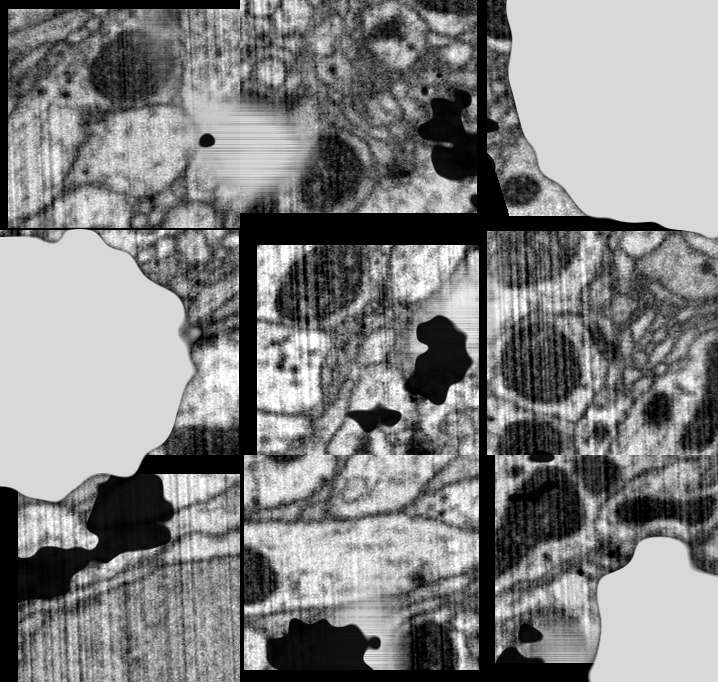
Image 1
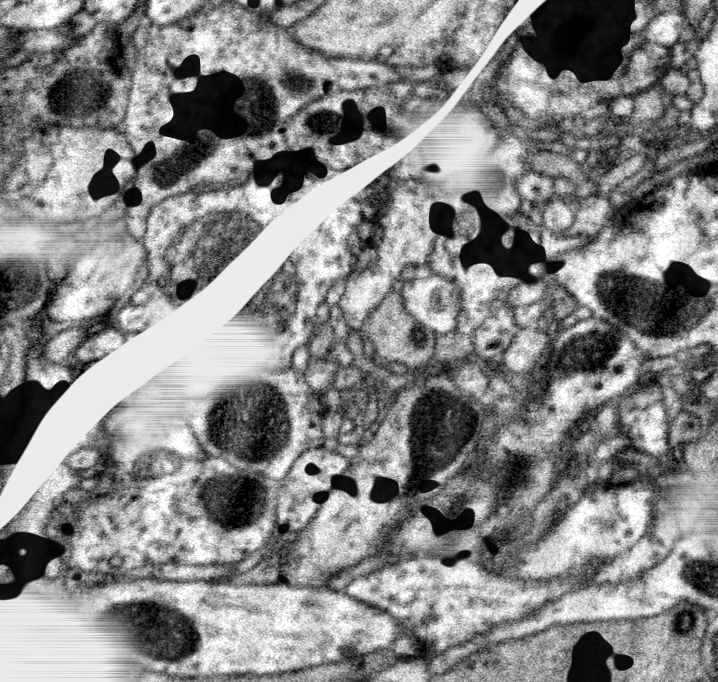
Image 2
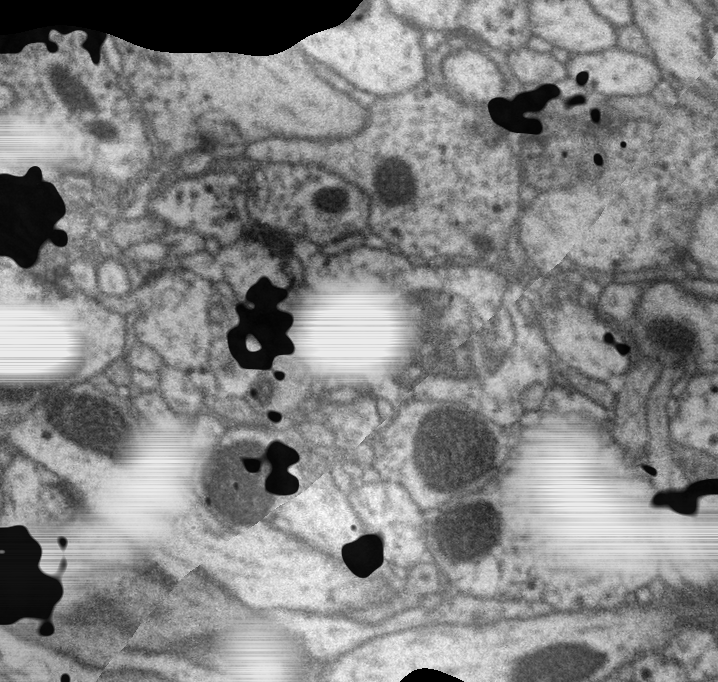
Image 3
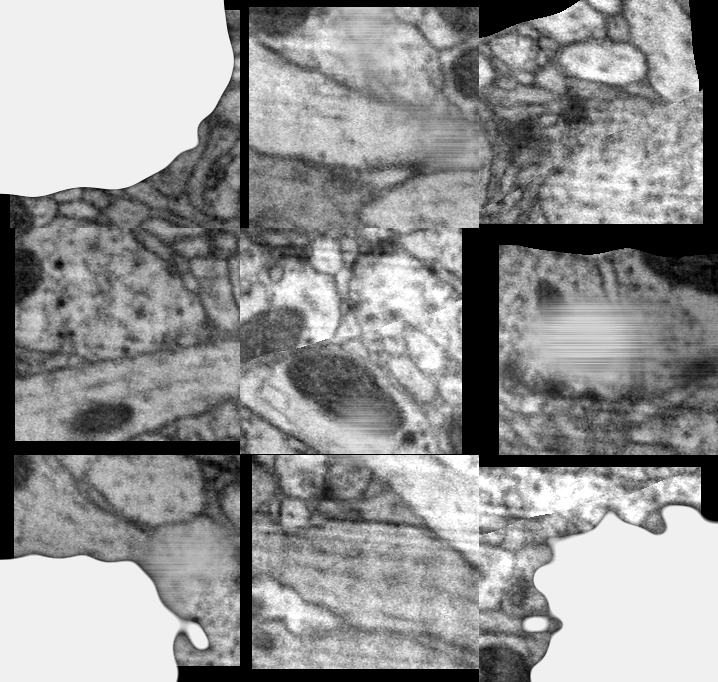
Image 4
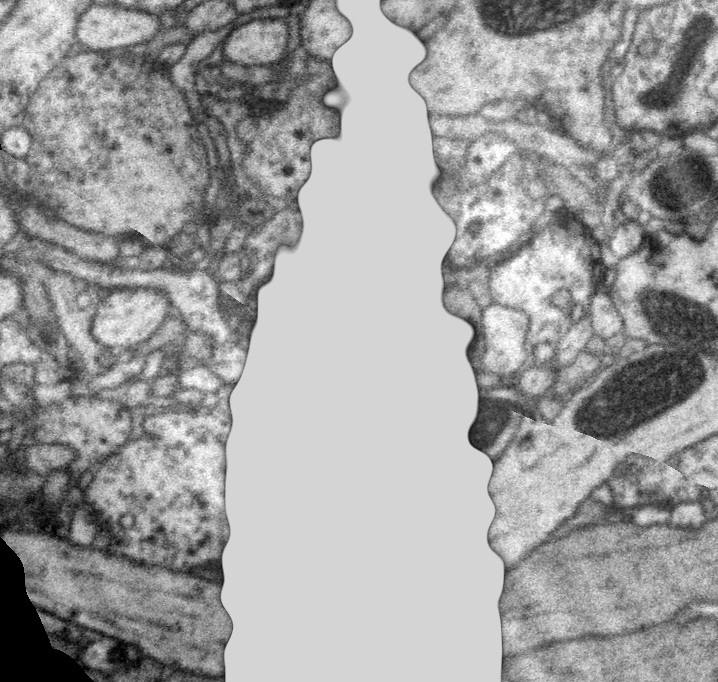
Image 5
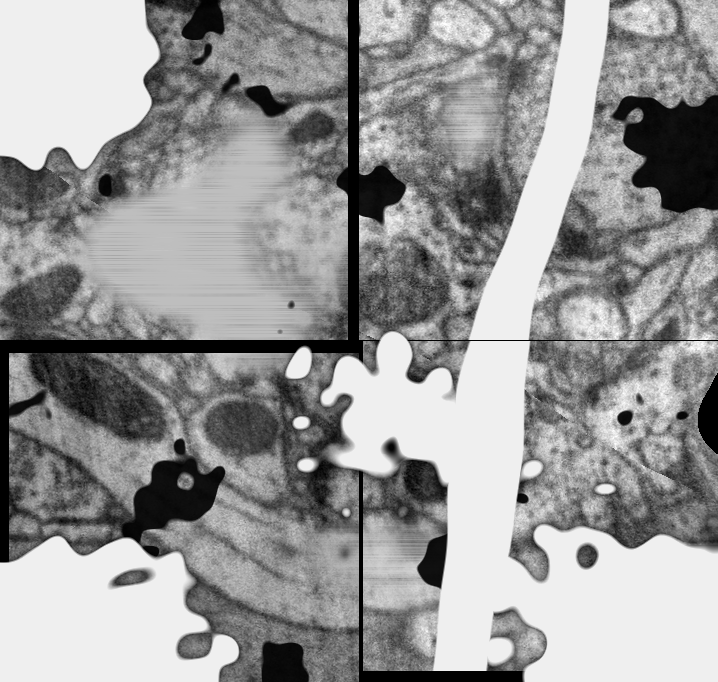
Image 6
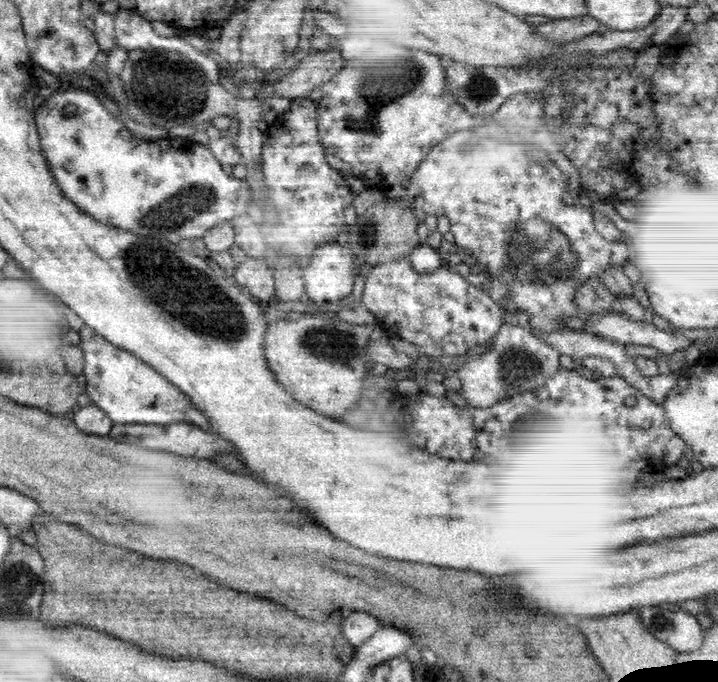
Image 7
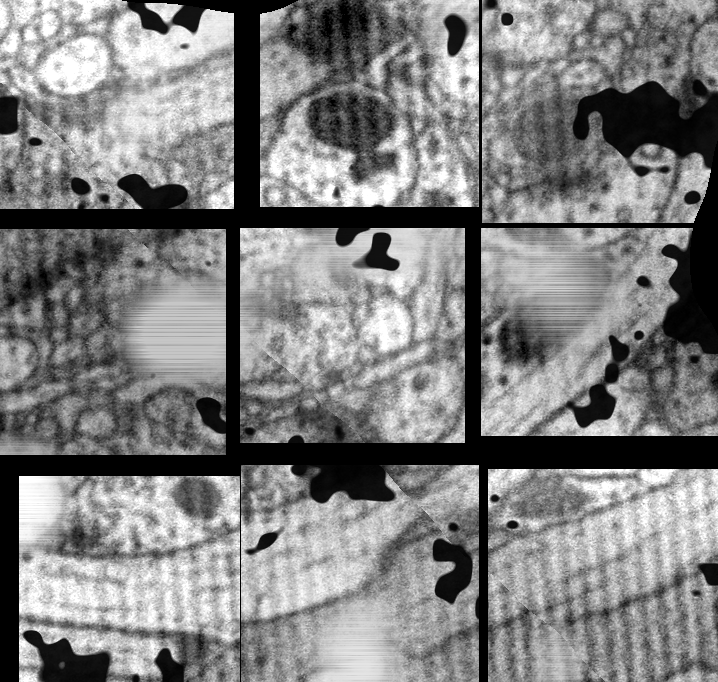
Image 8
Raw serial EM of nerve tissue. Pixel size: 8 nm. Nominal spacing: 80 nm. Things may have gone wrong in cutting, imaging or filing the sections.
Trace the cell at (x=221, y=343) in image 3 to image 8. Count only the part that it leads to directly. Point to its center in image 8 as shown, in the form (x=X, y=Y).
(x=387, y=329)

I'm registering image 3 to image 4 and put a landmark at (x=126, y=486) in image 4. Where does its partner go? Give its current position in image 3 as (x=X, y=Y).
(x=358, y=60)

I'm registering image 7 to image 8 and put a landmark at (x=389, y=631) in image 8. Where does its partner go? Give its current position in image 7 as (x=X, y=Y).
(x=340, y=588)

